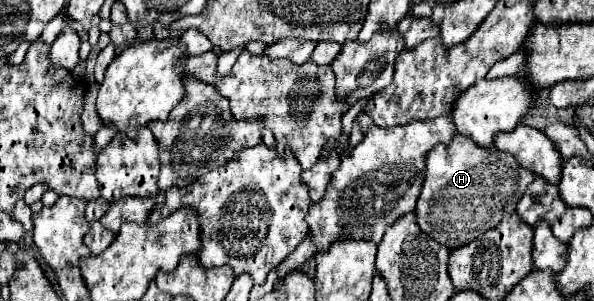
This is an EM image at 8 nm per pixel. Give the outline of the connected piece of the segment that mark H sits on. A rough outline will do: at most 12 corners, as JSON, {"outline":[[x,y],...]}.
{"outline":[[454,135],[426,155],[418,227],[448,249],[514,213],[534,173]]}

